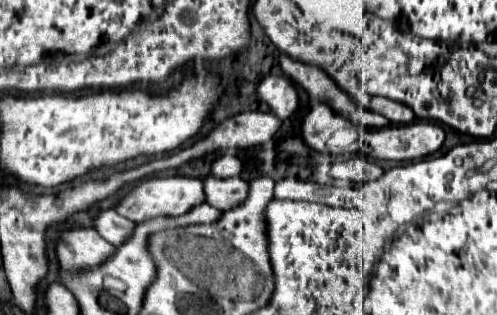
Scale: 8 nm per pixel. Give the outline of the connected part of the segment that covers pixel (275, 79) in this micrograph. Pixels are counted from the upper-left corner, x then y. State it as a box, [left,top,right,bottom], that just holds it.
[258,74,298,120]

